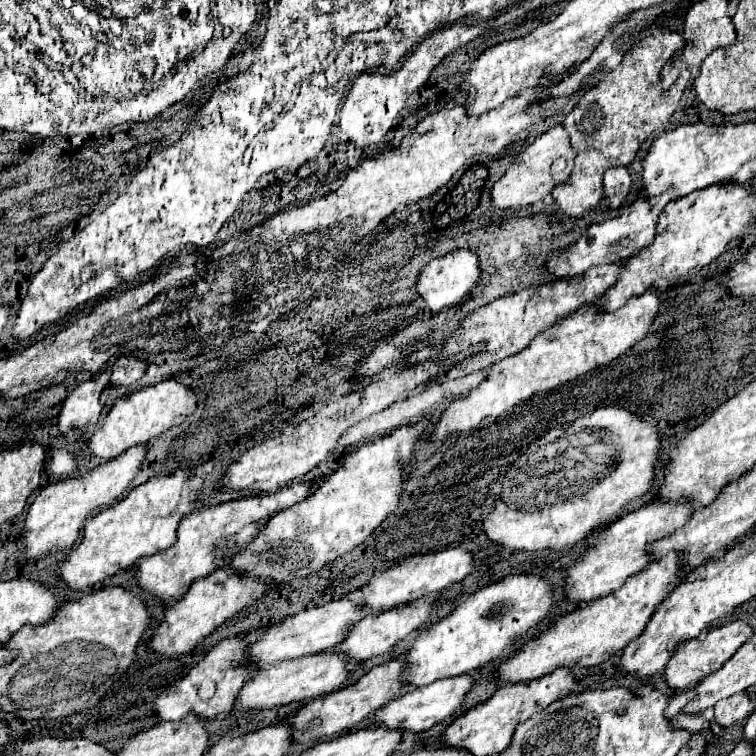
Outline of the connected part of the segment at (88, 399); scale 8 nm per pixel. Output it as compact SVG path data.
M107 367L97 379L85 381L69 393L59 413L59 429L63 431L67 441L75 441L79 435L89 431L91 425L97 425L103 409L99 395L109 383L109 379L111 379L111 367Z

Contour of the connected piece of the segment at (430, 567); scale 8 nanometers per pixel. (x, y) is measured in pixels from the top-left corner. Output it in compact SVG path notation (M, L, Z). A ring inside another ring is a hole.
M447 549L439 553L427 553L427 555L415 555L405 559L403 563L397 563L385 571L373 573L373 577L361 587L361 599L359 605L371 613L371 611L387 611L399 605L407 605L411 601L417 601L419 597L439 593L441 589L449 587L451 583L457 583L465 579L471 573L473 557L463 549Z

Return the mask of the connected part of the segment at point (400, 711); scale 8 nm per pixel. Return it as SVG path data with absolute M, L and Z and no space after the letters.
M461 675L461 677L447 677L439 679L431 685L417 687L407 691L405 695L399 695L391 699L387 705L379 707L375 711L375 727L387 727L391 731L401 731L401 733L421 733L431 729L433 725L445 721L447 717L453 715L453 711L461 705L461 701L467 697L467 693L473 689L473 677L471 675Z

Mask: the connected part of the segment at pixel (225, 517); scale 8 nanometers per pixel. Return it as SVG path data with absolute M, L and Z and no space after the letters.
M291 483L289 487L283 487L281 491L271 495L253 495L245 499L235 499L229 503L203 507L185 515L179 523L177 541L173 547L159 551L151 557L143 557L135 563L137 587L149 591L167 605L175 603L175 599L183 597L183 591L187 591L193 579L199 579L201 575L207 575L229 563L235 551L241 551L247 543L251 543L255 531L259 531L259 527L263 527L263 523L267 523L271 515L277 515L279 511L299 503L299 499L305 499L313 489L315 483L313 485Z

